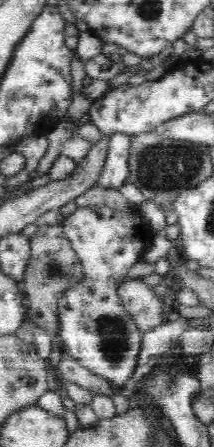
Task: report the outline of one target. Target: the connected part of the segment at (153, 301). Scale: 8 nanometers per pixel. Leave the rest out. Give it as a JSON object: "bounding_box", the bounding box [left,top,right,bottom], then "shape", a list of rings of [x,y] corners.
{"bounding_box":[118,279,171,330],"shape":[[[143,279],[123,281],[118,291],[121,302],[143,330],[158,327],[171,315],[171,311],[163,303],[165,297],[157,296],[153,287],[143,282]]]}

